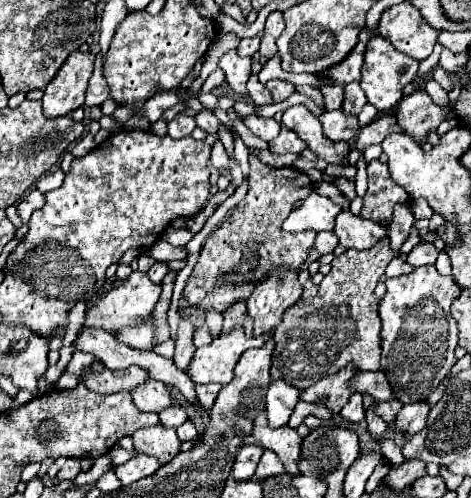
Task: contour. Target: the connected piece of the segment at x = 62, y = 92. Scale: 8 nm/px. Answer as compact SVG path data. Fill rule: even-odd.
M74 51L72 55L68 55L64 67L60 67L60 71L56 73L56 79L52 79L52 83L48 83L48 87L44 89L42 103L46 117L68 115L70 111L84 105L84 93L92 75L92 67L94 55L90 51Z

